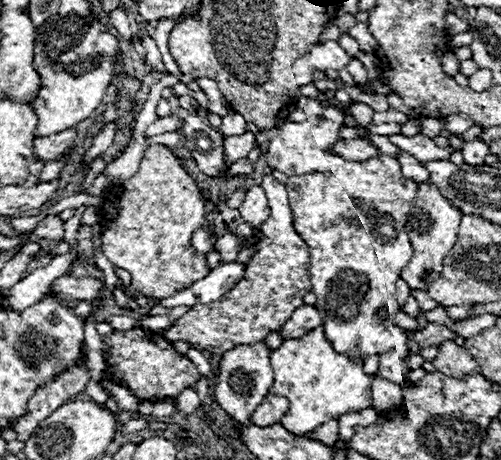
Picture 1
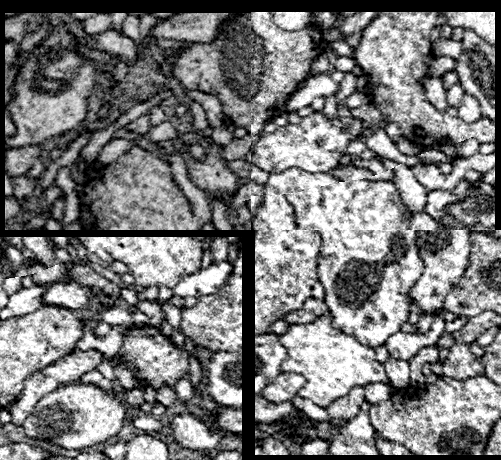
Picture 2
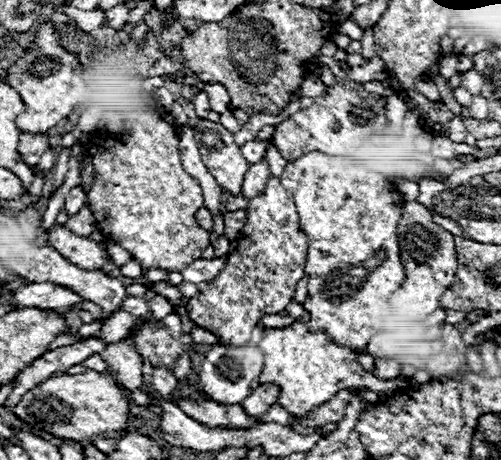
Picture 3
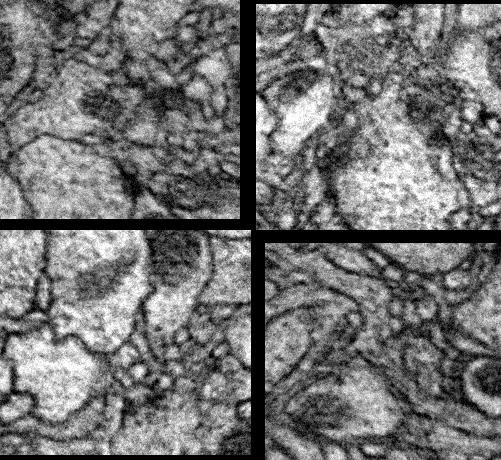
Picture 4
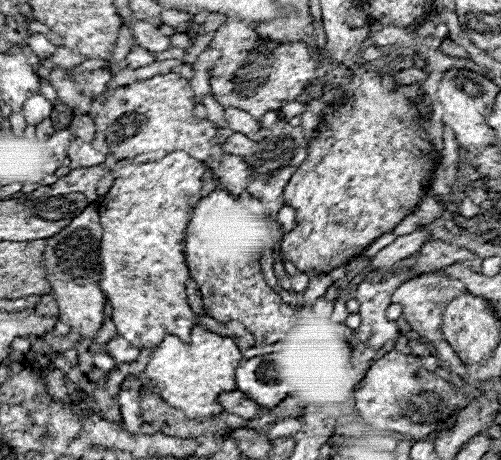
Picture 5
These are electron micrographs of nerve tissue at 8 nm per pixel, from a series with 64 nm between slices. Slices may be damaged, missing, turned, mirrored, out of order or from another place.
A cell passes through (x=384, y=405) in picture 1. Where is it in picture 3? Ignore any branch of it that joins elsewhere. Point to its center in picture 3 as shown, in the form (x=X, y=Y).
(x=385, y=370)

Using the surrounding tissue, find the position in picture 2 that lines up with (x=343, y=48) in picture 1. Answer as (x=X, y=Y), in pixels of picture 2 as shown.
(x=332, y=81)

